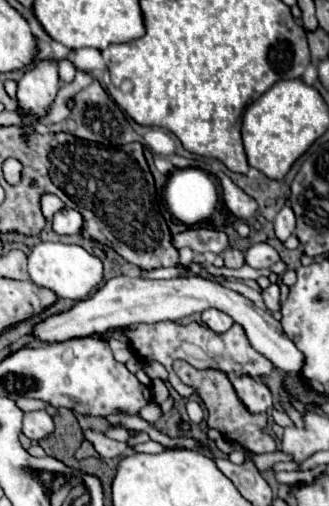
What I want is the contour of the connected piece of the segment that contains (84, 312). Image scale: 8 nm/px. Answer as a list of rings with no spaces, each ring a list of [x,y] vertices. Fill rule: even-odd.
[[[116,276],[108,280],[92,298],[78,302],[68,312],[50,316],[34,328],[34,336],[44,342],[66,342],[74,336],[88,336],[92,332],[106,332],[110,328],[134,326],[140,322],[162,322],[162,320],[180,320],[194,312],[204,312],[208,308],[216,308],[228,314],[236,324],[240,324],[250,344],[264,354],[276,368],[284,374],[300,376],[304,368],[304,356],[294,346],[294,342],[282,332],[282,324],[274,320],[274,316],[258,306],[250,304],[242,294],[222,288],[214,280],[206,280],[200,276],[182,276],[174,280],[146,280],[140,276]]]

